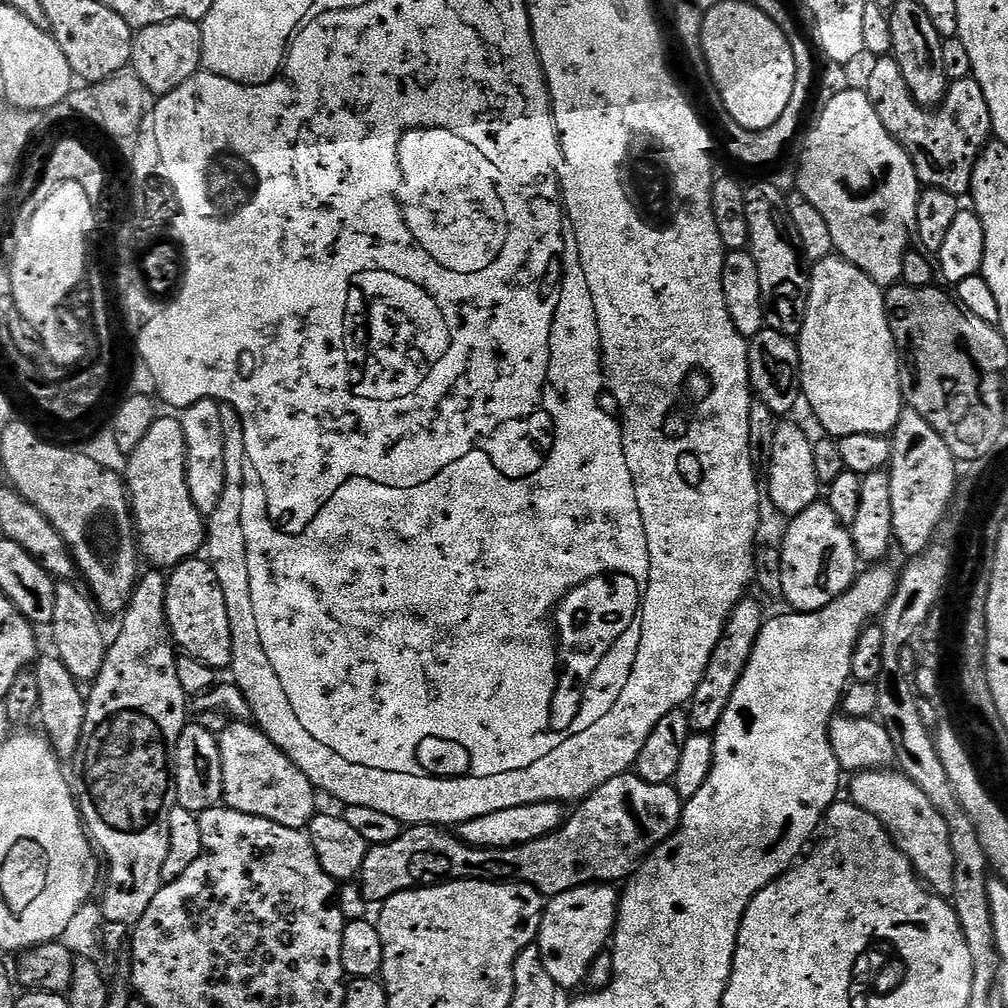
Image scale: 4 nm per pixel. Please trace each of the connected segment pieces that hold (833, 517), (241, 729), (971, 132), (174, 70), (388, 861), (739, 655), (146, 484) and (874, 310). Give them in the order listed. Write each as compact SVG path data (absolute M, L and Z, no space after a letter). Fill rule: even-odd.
M817 502L802 510L802 514L791 517L787 521L788 533L784 536L784 544L780 548L780 570L778 579L784 587L784 596L788 599L788 608L797 612L817 612L830 602L834 602L853 582L858 575L858 557L856 544L852 541L851 531L840 520L827 502Z
M229 723L228 729L219 733L218 739L224 771L223 803L242 814L266 818L282 826L307 829L318 812L318 792L312 787L308 775L259 727L251 723Z
M886 55L875 63L866 91L870 106L874 106L874 114L878 114L879 121L910 156L921 185L941 188L957 198L967 197L974 166L985 144L993 139L990 106L986 106L982 86L978 86L971 76L951 81L940 107L929 110L917 104L898 70L898 62Z
M171 20L139 29L132 38L131 71L142 78L142 86L159 98L170 94L187 79L199 73L202 65L202 34L195 20Z
M629 770L622 773L618 778L610 778L610 782L606 782L602 786L598 786L596 792L589 792L583 800L579 801L575 805L576 813L567 817L564 827L559 828L557 832L552 832L548 836L538 838L534 842L526 842L525 844L519 844L513 848L475 848L474 846L467 844L464 840L461 840L459 835L453 834L452 836L447 827L437 826L434 824L418 824L415 826L408 826L403 829L403 832L396 841L390 842L389 844L382 844L378 846L369 847L368 857L366 862L362 866L360 875L358 877L358 883L361 888L361 892L368 902L383 902L388 900L394 894L404 892L407 888L415 888L417 886L431 886L433 884L442 884L450 880L490 880L493 882L519 882L522 884L528 884L531 888L536 888L545 898L551 898L554 896L561 896L566 894L570 890L575 888L581 888L587 884L610 884L615 885L616 880L619 882L627 881L633 876L635 872L640 869L640 865L644 863L644 859L652 853L659 844L666 842L675 834L677 828L680 826L680 820L684 816L685 801L680 799L678 793L676 793L675 787L672 784L655 784L654 782L646 782L640 776L637 776L635 771Z
M750 596L741 600L740 604L732 611L724 636L715 648L715 652L711 656L710 666L707 667L707 672L690 701L692 724L697 731L704 734L715 731L718 722L721 721L722 715L725 713L726 706L729 705L730 698L733 697L734 690L737 689L742 674L745 673L750 654L753 653L765 619L766 613Z
M161 415L150 426L146 438L127 457L126 471L126 487L132 497L143 555L164 570L193 559L206 544L206 520L196 508L188 485L186 434L179 419L172 416Z
M839 254L827 256L825 260L815 261L812 268L812 289L810 290L810 310L806 314L806 322L802 326L798 337L800 346L800 370L802 373L802 392L812 403L820 424L825 428L827 435L832 438L843 438L854 434L874 434L875 436L888 436L896 429L900 415L906 407L906 388L904 392L904 380L900 377L900 360L902 364L902 348L896 342L896 333L892 330L892 322L888 314L888 301L886 292L863 272L858 266L850 263Z

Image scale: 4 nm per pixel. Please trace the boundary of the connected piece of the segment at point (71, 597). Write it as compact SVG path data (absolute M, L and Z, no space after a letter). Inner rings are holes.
M60 582L56 585L56 613L50 625L50 631L56 635L54 652L61 662L66 664L67 670L70 670L76 680L91 682L102 670L102 664L108 653L104 628L100 625L101 613L93 597L83 587L80 589L78 585L68 583L72 582Z

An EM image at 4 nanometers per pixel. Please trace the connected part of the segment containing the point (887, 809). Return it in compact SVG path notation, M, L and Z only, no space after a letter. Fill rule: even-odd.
M881 770L879 772L861 772L853 775L852 780L852 796L851 803L856 804L862 810L869 812L874 818L878 818L878 822L888 831L888 835L892 837L892 841L896 843L896 848L902 853L912 867L916 870L916 875L933 893L939 894L945 898L951 897L952 887L954 886L954 851L951 850L951 834L947 830L947 824L943 820L942 814L930 802L930 798L926 796L918 788L916 783L903 772L899 770Z

